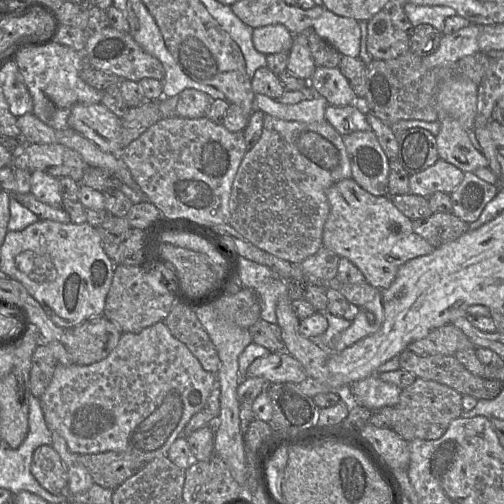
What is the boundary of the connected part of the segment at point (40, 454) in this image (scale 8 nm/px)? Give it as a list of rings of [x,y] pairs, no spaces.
[[[41,445],[33,453],[31,474],[38,483],[53,495],[65,494],[68,472],[60,455],[52,445]]]

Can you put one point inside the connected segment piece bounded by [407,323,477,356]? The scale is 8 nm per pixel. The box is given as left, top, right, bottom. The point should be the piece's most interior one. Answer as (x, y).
(446, 340)

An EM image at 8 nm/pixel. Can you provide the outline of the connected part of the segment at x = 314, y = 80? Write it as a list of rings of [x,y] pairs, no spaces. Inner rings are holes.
[[[316,67],[309,84],[315,93],[327,100],[328,105],[346,106],[357,103],[355,93],[338,67]]]

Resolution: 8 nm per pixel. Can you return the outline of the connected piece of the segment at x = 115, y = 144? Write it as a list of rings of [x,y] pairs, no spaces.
[[[101,103],[74,105],[68,126],[105,152],[119,154],[122,151],[121,118]]]

